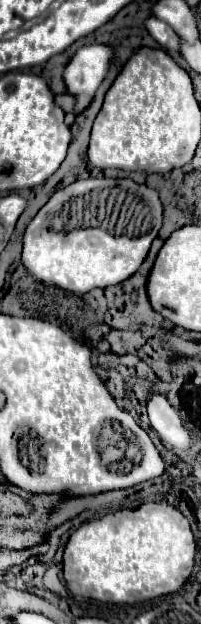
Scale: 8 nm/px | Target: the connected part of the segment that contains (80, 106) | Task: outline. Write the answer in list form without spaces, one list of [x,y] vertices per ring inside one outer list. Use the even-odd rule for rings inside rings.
[[[85,45],[67,63],[63,77],[67,91],[77,97],[77,111],[83,111],[87,107],[85,99],[91,99],[95,95],[97,87],[109,71],[113,55],[115,51],[109,45]]]

